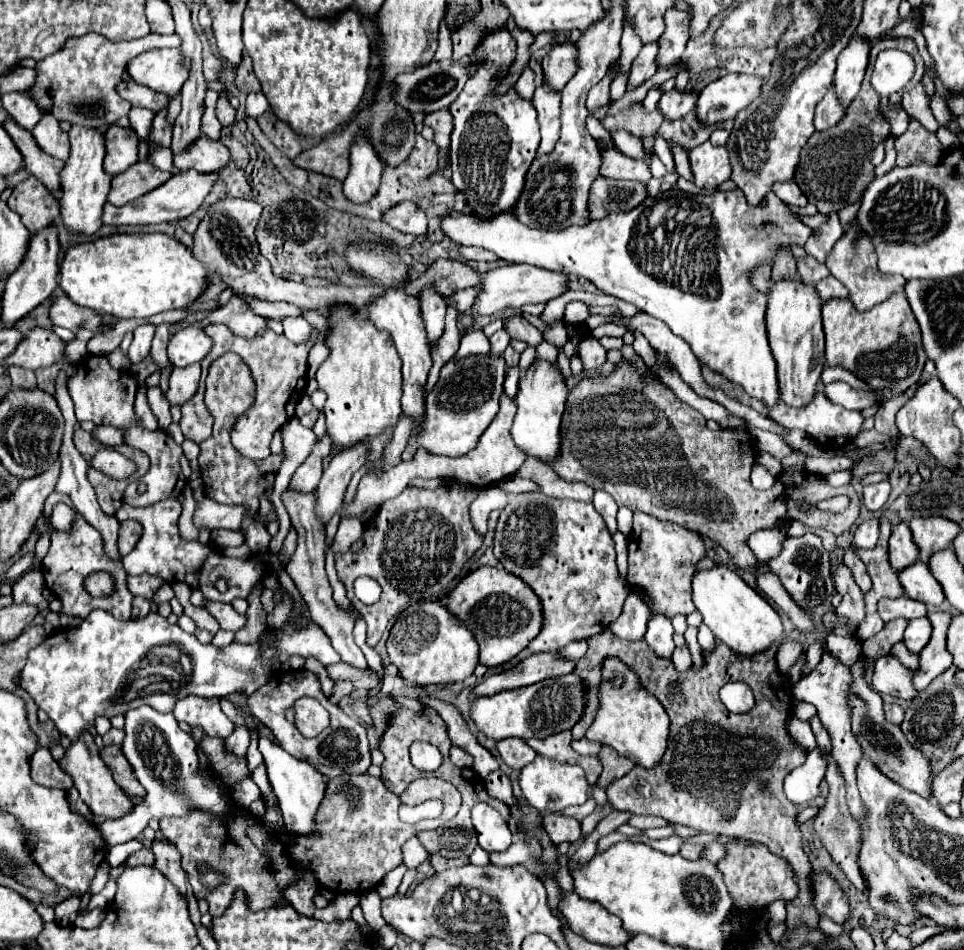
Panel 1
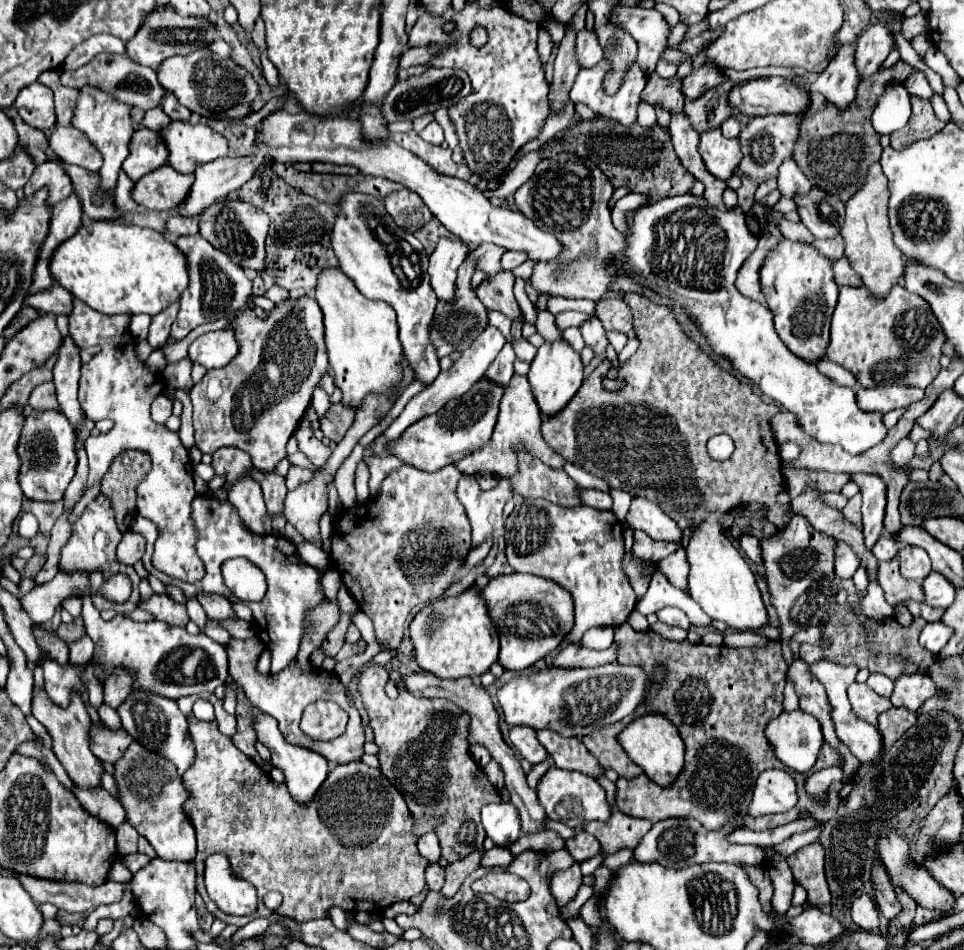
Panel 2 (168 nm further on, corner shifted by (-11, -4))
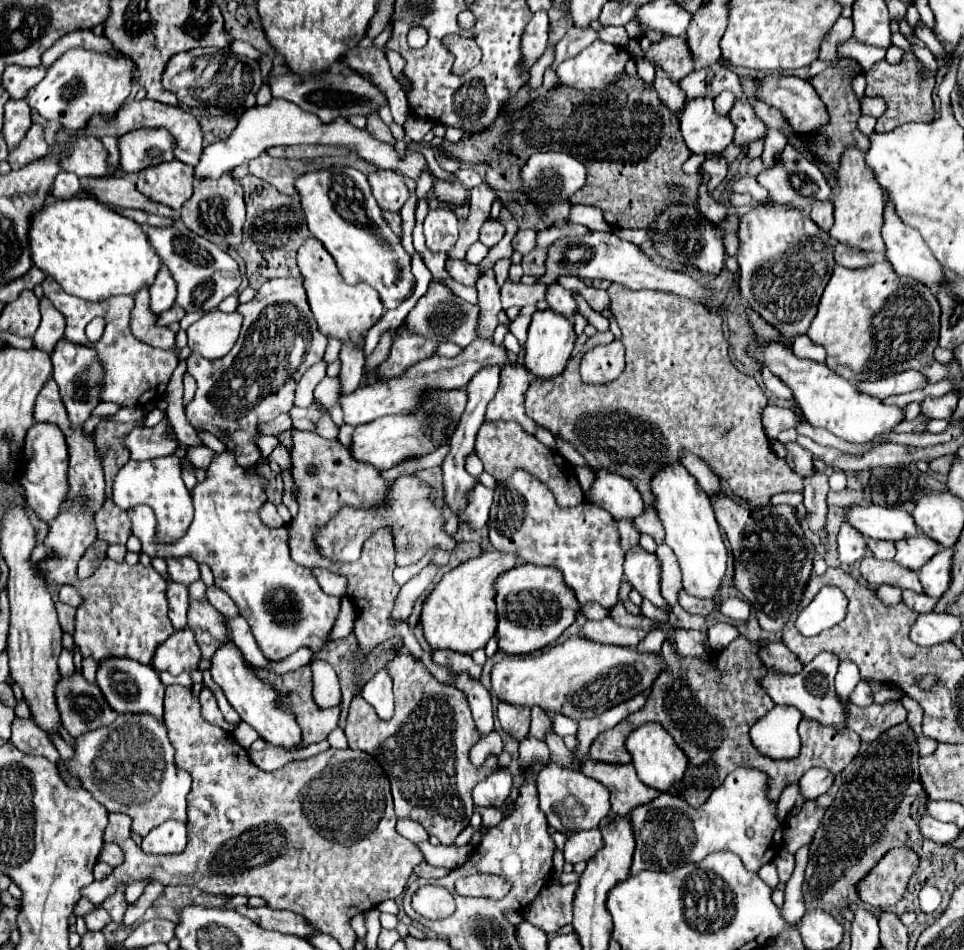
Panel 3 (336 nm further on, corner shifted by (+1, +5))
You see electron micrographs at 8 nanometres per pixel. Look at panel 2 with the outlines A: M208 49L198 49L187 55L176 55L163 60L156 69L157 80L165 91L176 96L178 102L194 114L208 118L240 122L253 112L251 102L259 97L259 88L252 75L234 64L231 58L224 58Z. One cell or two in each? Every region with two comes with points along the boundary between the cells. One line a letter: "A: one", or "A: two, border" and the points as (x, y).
A: one

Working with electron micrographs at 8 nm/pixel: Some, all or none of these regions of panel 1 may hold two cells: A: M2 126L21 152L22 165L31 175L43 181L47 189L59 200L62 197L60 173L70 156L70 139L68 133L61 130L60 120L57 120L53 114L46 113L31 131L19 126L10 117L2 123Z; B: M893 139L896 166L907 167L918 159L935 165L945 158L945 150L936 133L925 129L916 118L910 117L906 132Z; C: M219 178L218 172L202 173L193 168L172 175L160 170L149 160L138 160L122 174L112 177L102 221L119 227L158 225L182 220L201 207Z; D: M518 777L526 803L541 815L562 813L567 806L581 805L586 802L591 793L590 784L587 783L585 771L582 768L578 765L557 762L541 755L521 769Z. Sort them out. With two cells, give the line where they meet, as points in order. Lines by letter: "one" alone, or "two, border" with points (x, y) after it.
A: two, border (30, 131), (36, 143), (45, 152), (65, 161)
B: one
C: two, border (172, 175), (158, 187), (132, 201), (119, 206), (108, 201)
D: one

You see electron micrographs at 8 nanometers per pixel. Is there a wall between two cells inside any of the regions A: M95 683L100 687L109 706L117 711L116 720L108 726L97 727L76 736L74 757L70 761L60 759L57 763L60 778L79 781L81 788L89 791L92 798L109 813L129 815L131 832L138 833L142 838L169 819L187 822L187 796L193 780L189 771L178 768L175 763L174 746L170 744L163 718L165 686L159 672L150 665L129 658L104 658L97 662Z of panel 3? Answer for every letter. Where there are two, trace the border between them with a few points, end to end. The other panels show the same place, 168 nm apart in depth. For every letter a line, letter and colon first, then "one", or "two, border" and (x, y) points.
A: two, border (117, 714), (149, 713), (154, 717), (162, 718)

